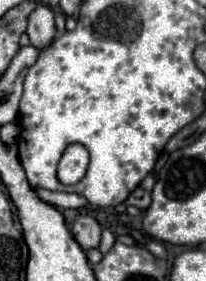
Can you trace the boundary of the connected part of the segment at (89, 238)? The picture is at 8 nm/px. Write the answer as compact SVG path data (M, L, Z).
M84 214L84 216L78 216L72 226L70 226L72 234L74 234L74 240L82 246L82 250L90 250L90 248L98 248L100 244L100 224L96 222L96 218Z

